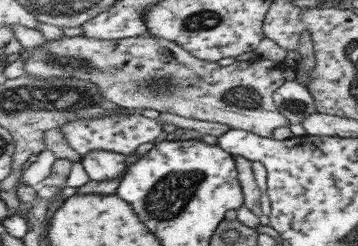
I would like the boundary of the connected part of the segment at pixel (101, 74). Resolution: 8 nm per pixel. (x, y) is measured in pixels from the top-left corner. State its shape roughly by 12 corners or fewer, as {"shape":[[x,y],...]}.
{"shape":[[63,36],[25,57],[152,108],[271,138],[283,61],[220,66],[154,37]]}

